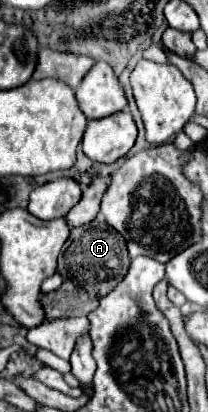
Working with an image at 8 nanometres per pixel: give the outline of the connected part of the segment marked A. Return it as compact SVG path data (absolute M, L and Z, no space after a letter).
M94 218L94 222L72 228L70 238L58 258L58 274L64 276L64 284L50 294L42 296L46 310L46 322L54 318L68 316L88 316L100 302L104 294L114 290L114 286L128 272L128 250L120 232L104 222L104 218Z

